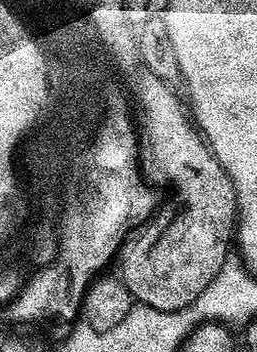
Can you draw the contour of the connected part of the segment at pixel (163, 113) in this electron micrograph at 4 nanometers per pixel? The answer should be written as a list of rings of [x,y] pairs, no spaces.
[[[158,80],[139,84],[136,89],[141,174],[151,186],[171,185],[174,198],[141,226],[137,236],[123,244],[120,279],[137,304],[176,312],[200,295],[232,253],[230,240],[234,233],[236,237],[239,201],[232,179],[196,130],[183,100],[181,103],[172,90],[169,84]]]

